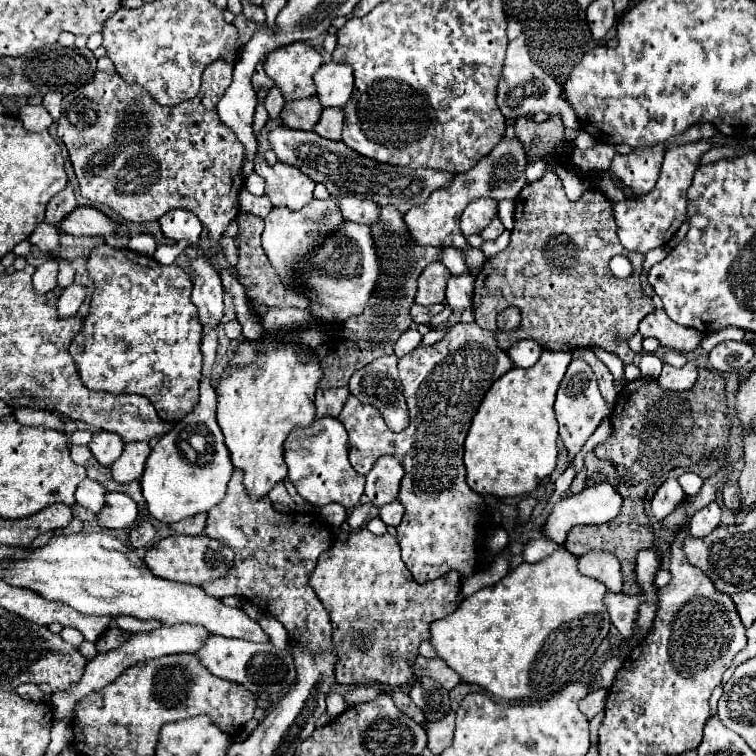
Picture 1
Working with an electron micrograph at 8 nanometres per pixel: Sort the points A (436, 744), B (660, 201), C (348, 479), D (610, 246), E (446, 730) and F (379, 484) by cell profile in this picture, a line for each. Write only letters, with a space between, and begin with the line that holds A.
A E
B
C
D
F

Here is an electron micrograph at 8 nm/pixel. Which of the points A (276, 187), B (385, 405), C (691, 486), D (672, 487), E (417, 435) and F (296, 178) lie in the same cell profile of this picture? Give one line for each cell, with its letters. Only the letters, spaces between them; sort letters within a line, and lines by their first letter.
A F
B
C
D
E

